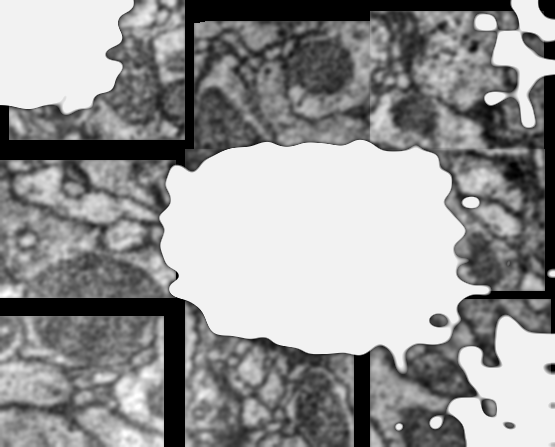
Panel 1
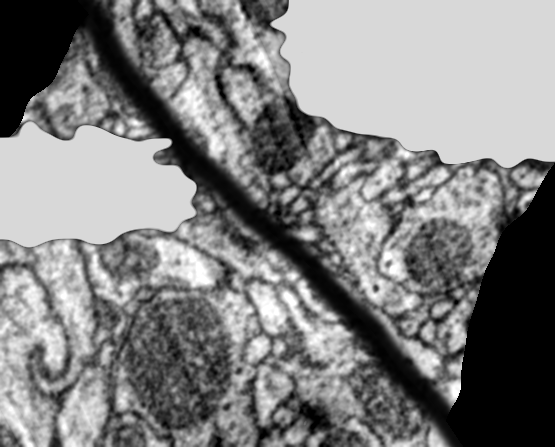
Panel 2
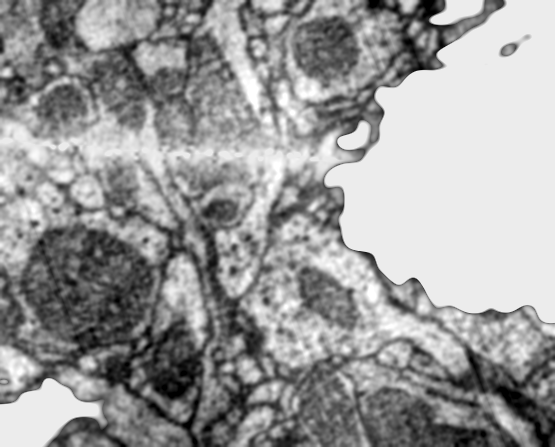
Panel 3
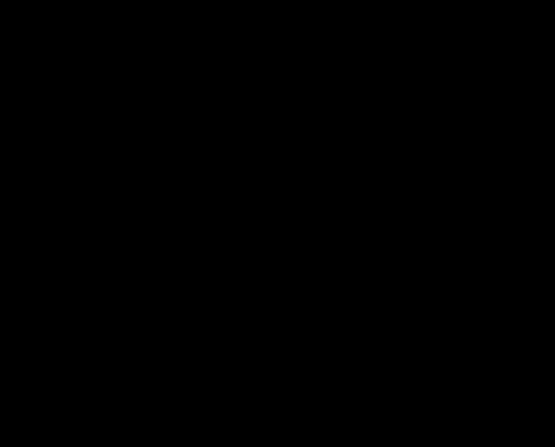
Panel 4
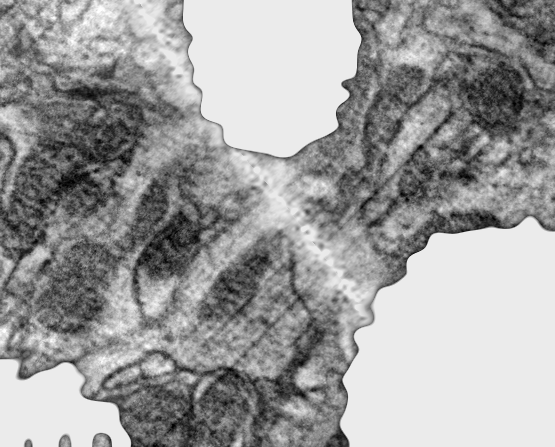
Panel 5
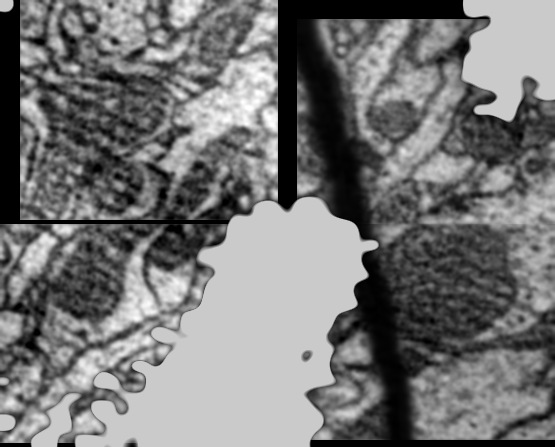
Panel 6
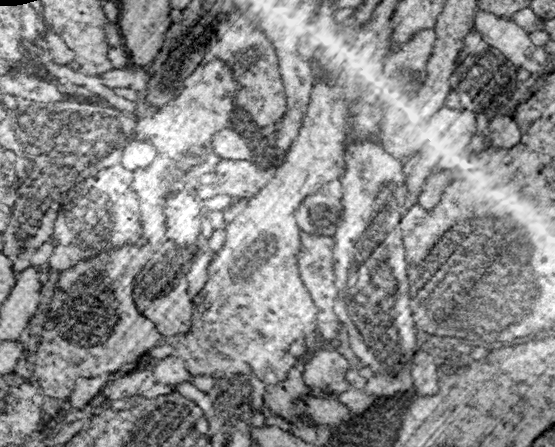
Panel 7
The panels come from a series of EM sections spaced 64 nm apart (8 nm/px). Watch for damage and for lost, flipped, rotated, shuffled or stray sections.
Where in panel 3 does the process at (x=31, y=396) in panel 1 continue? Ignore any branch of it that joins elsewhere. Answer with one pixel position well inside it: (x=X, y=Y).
(x=1, y=369)

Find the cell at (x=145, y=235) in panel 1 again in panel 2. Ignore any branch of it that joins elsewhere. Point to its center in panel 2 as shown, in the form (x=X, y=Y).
(x=256, y=349)

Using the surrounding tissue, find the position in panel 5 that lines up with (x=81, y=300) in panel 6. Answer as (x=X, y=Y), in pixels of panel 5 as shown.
(x=66, y=316)

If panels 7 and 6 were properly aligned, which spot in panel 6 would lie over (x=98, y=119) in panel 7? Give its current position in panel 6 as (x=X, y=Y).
(x=131, y=95)

